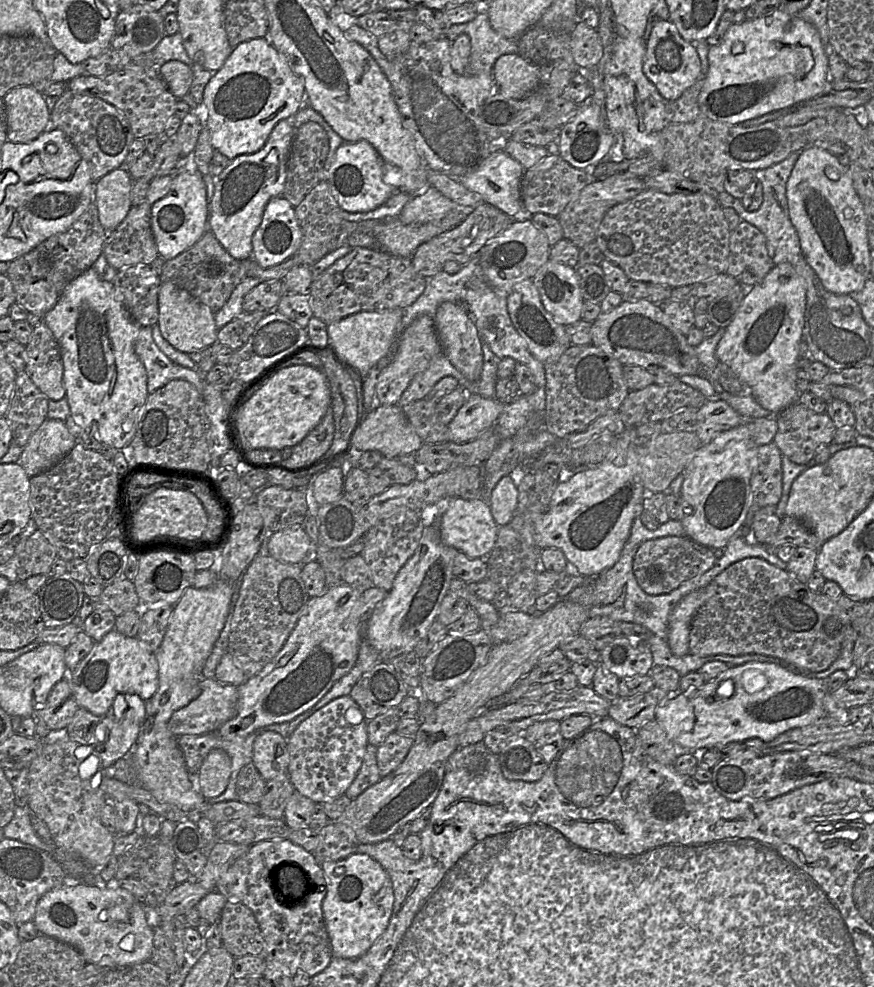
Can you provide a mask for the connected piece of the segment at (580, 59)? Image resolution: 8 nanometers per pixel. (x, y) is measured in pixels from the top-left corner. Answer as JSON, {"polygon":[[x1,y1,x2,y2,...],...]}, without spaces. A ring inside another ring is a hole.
{"polygon":[[579,22,571,33,570,51,577,68,595,67,603,56,597,31,584,22]]}

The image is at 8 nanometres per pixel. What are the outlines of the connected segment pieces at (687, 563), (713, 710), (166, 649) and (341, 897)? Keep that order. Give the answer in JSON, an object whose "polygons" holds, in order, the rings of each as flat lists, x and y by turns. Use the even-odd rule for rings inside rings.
{"polygons":[[[665,536,645,541,639,546,634,556,633,571,639,586,647,594,668,594,684,582,711,569,722,553,716,553,687,536]],[[748,662,730,667,698,689,684,693,675,692,680,694,657,707,655,719,680,752,694,752,698,755,717,746,752,738,769,742,791,729,811,725,828,715,824,708,824,698,828,691,823,680,799,675,774,663],[723,682,732,682,734,685,734,694,729,698,720,697,717,693]],[[218,578,207,588,188,587,173,606,163,640,154,653,159,666,159,686,156,693,145,701,146,719,130,750,138,784,159,802,175,805,186,812,196,811,202,816,211,804,201,793,199,772,188,772,178,737,169,729,169,720,175,711,188,705,202,692,203,667,225,625,233,584,233,581]],[[356,852,347,858,321,862,320,865,326,878,323,913,333,957,357,959,370,949,388,925,394,903,391,878,380,863,365,853]]]}

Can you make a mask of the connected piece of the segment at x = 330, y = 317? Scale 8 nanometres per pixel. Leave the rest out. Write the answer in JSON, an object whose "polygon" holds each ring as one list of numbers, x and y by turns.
{"polygon":[[356,247,335,261,309,288,313,316,327,325,361,311,405,309,422,294,426,279,414,269,411,257,393,256,380,249]]}

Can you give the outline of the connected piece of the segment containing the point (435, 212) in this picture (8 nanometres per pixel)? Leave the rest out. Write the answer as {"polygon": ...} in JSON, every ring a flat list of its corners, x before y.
{"polygon":[[427,186,424,193,412,196,394,219,403,224,422,224,443,218,455,207,458,206,435,187]]}

